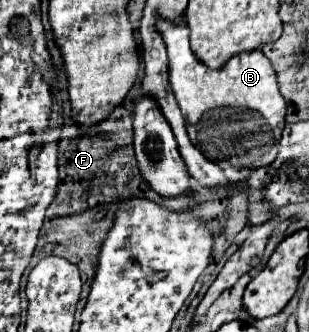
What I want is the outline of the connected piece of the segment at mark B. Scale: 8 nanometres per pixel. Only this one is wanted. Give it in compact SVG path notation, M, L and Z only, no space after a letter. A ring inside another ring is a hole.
M157 16L155 26L157 26L157 30L163 36L165 46L167 46L171 90L173 90L177 104L179 104L189 126L195 126L201 120L203 112L207 112L211 108L219 108L219 106L235 106L235 108L257 110L267 120L267 124L271 128L285 126L287 102L279 94L275 70L273 70L269 58L261 52L261 48L241 52L241 54L229 58L221 68L211 70L189 48L189 26L187 26L185 18L179 18L179 22L171 22L171 20Z

